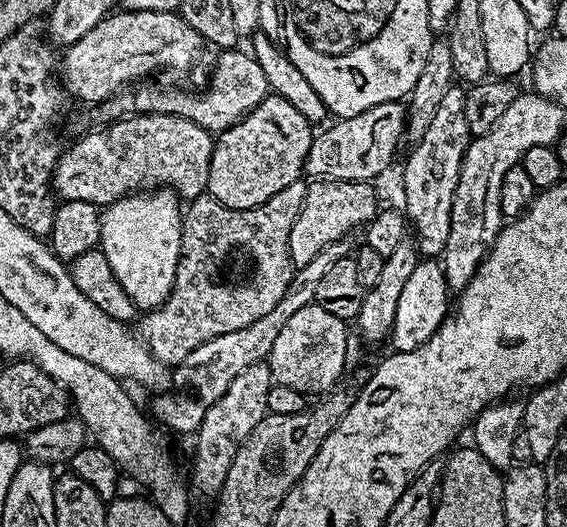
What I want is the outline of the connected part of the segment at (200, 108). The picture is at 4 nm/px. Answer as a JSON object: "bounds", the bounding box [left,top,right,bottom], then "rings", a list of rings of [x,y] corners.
{"bounds":[90,48,268,136],"rings":[[[223,48],[215,58],[215,75],[211,78],[211,87],[204,94],[194,94],[191,90],[182,90],[179,86],[170,86],[159,80],[140,80],[130,86],[123,87],[103,102],[94,103],[90,107],[92,123],[110,124],[132,114],[172,114],[185,120],[193,120],[201,128],[210,130],[217,136],[222,130],[228,130],[237,124],[246,114],[253,112],[261,100],[268,96],[265,72],[261,72],[261,64],[257,64],[254,54],[246,49]]]}

